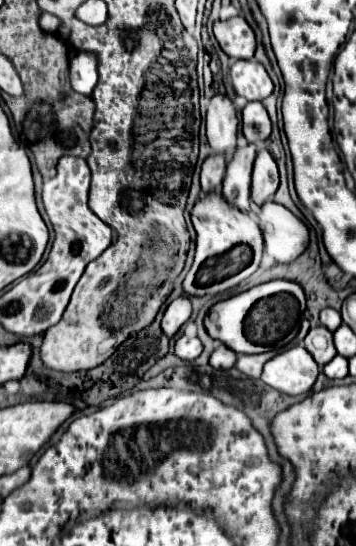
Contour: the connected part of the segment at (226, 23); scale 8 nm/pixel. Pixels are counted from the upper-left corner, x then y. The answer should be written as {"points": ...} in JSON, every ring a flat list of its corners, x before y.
{"points":[[243,16,229,20,217,20,213,24,213,34,221,50,237,60,251,60,255,54,255,34]]}

